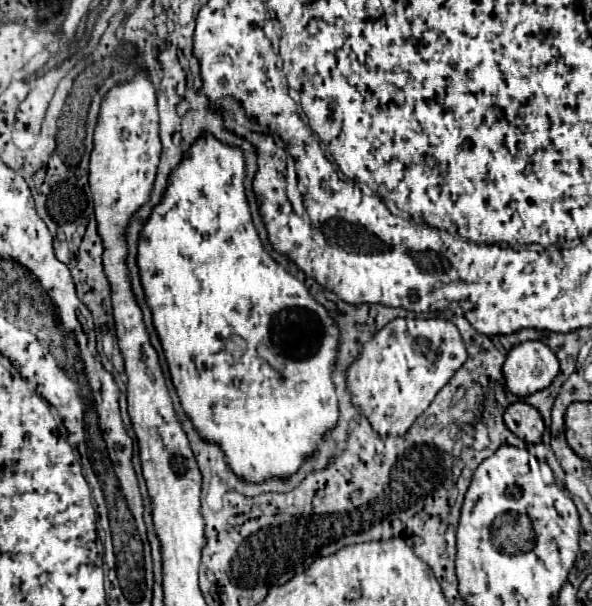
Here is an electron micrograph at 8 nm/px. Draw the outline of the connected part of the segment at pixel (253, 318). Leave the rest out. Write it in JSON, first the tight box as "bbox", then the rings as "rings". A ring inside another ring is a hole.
{"bbox":[137,140,339,482],"rings":[[[199,140],[199,144],[191,148],[191,156],[187,156],[187,160],[183,160],[183,164],[179,164],[179,168],[175,170],[175,176],[171,176],[171,188],[167,188],[167,196],[163,196],[163,200],[155,206],[155,212],[151,212],[151,220],[147,220],[147,224],[143,226],[139,238],[137,264],[141,270],[145,298],[153,312],[153,324],[161,338],[161,346],[171,370],[171,380],[179,394],[183,410],[191,418],[193,426],[199,430],[201,438],[215,442],[223,448],[225,460],[237,476],[249,482],[263,482],[271,476],[287,478],[293,472],[297,472],[303,458],[315,452],[321,436],[337,424],[339,408],[335,388],[331,384],[331,364],[335,364],[337,356],[339,328],[335,320],[331,320],[329,312],[311,298],[307,288],[285,268],[281,268],[261,246],[259,234],[249,214],[243,178],[245,178],[245,160],[239,148],[225,146],[219,140]]]}

